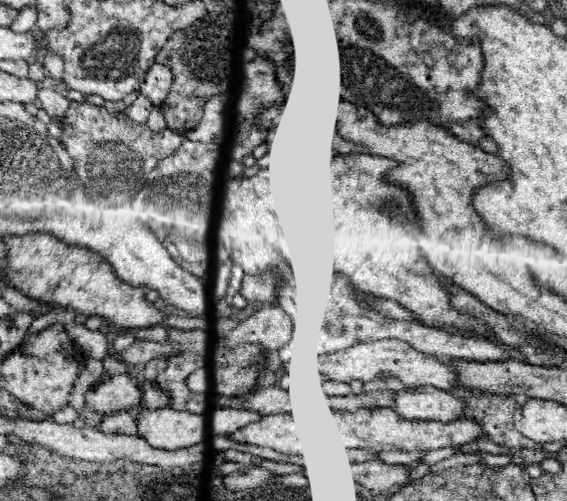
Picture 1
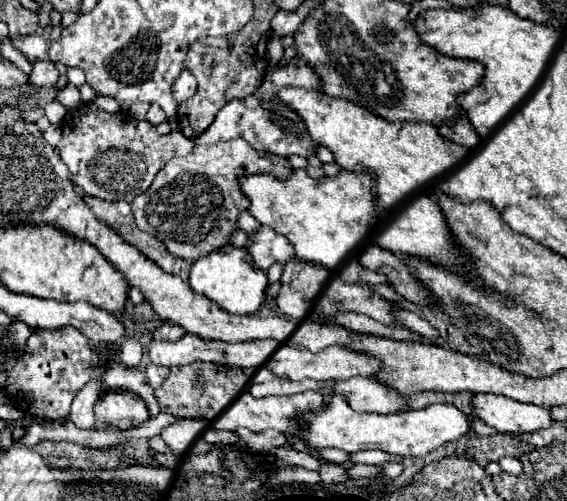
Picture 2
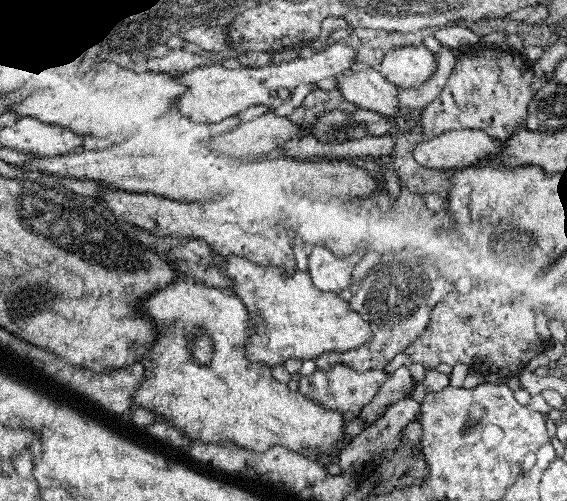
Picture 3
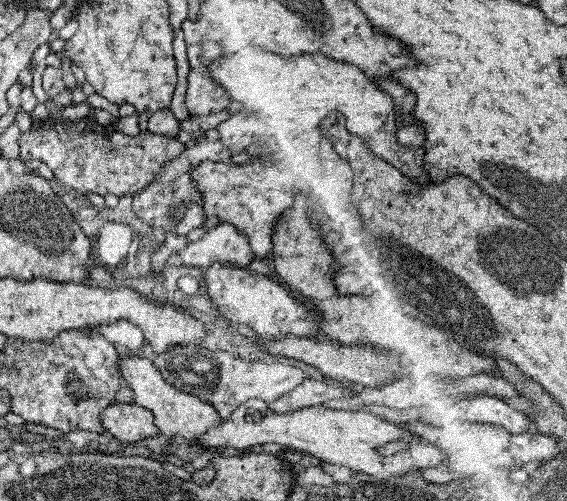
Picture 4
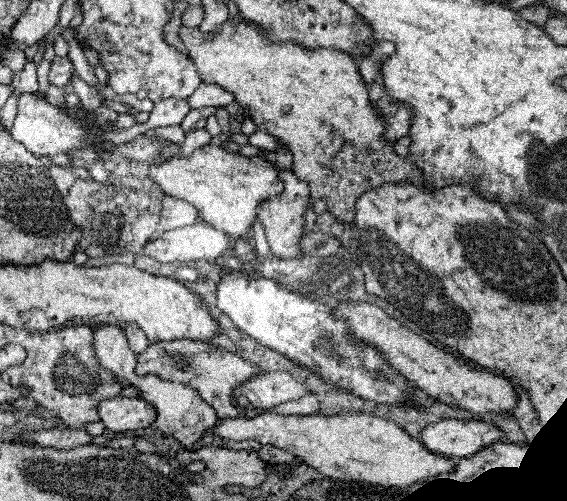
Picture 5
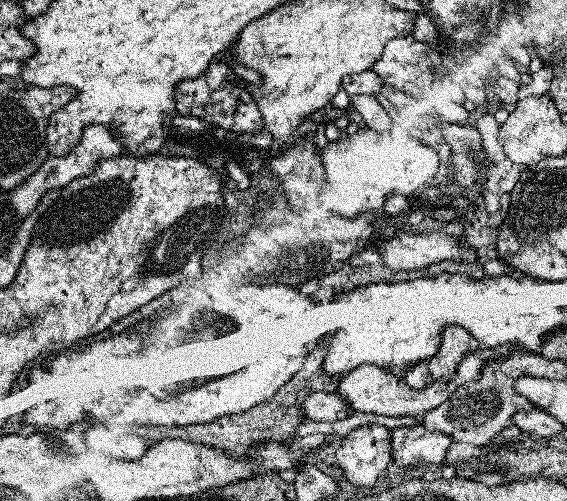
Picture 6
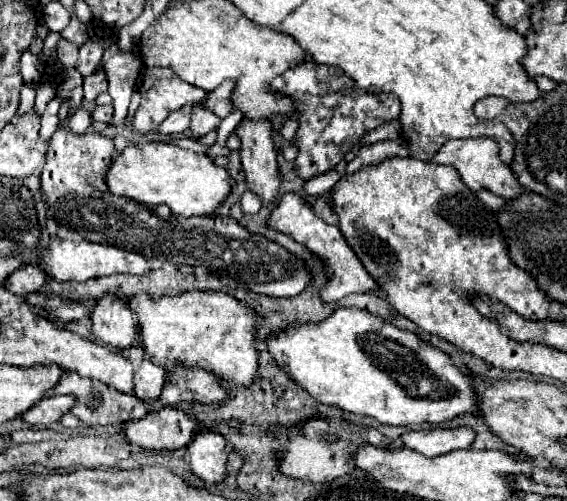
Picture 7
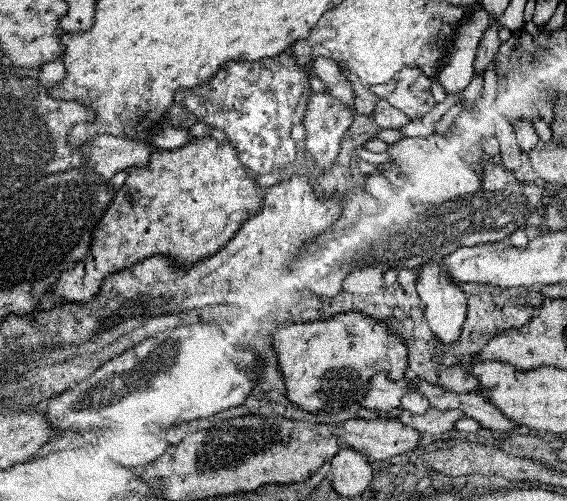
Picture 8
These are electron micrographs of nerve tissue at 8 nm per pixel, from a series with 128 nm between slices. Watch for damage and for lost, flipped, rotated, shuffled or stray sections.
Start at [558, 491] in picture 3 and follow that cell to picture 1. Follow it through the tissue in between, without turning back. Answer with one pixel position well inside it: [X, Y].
[51, 11]

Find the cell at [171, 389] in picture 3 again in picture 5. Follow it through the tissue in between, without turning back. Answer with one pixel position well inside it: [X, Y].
[313, 101]

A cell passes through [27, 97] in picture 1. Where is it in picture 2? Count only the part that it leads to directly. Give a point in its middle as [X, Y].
[1, 72]

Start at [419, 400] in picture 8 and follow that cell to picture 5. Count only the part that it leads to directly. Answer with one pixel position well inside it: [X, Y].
[138, 341]

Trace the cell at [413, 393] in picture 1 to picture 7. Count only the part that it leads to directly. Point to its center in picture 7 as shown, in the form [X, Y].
[185, 385]

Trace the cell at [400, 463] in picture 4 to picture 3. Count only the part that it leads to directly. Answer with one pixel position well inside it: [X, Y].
[213, 93]

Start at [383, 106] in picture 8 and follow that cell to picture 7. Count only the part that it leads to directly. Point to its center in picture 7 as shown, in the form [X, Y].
[178, 122]

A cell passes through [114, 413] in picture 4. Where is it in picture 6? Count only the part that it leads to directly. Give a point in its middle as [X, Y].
[415, 445]

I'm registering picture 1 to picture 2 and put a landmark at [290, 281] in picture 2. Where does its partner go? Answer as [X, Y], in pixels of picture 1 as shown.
[255, 273]

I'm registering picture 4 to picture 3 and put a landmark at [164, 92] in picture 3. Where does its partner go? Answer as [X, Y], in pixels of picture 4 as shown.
[365, 439]

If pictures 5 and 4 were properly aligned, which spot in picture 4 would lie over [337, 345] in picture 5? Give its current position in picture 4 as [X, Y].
[345, 348]

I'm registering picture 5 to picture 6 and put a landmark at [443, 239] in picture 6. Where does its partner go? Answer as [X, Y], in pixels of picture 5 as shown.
[117, 237]

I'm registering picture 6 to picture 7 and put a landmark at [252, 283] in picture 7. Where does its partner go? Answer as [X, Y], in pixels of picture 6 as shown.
[307, 276]

